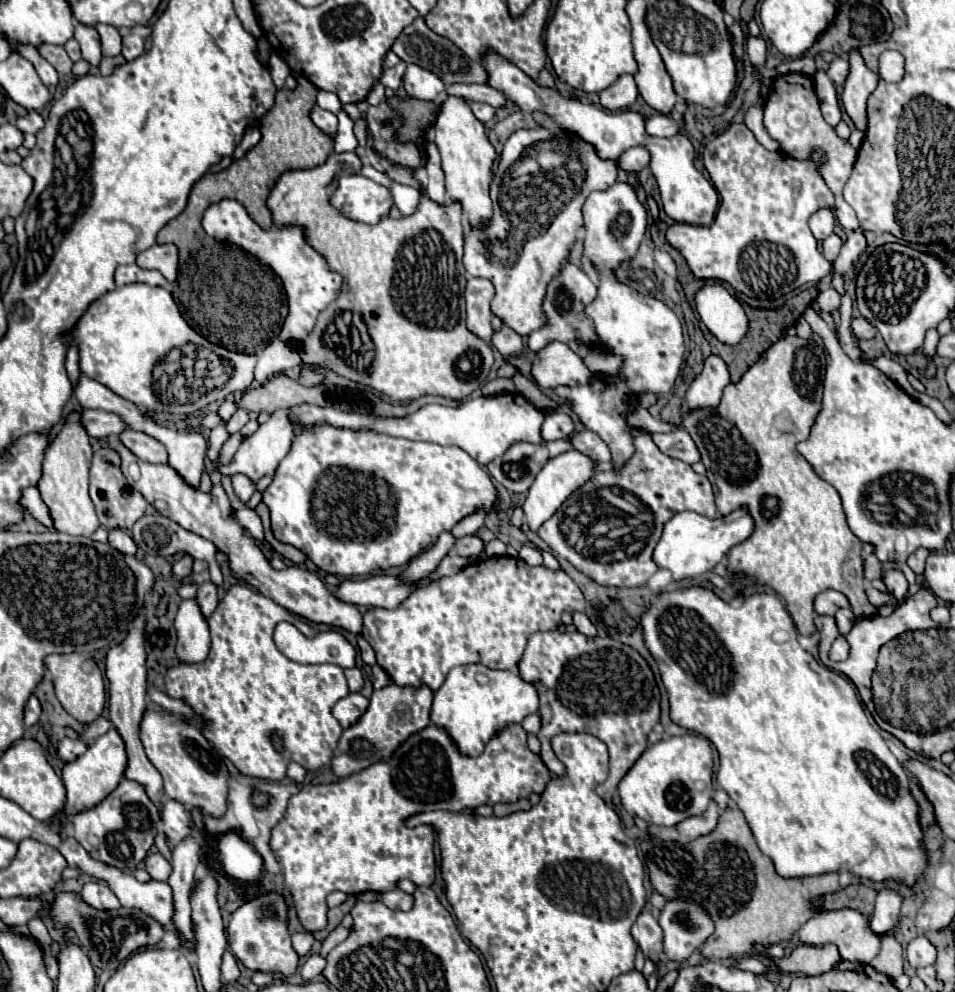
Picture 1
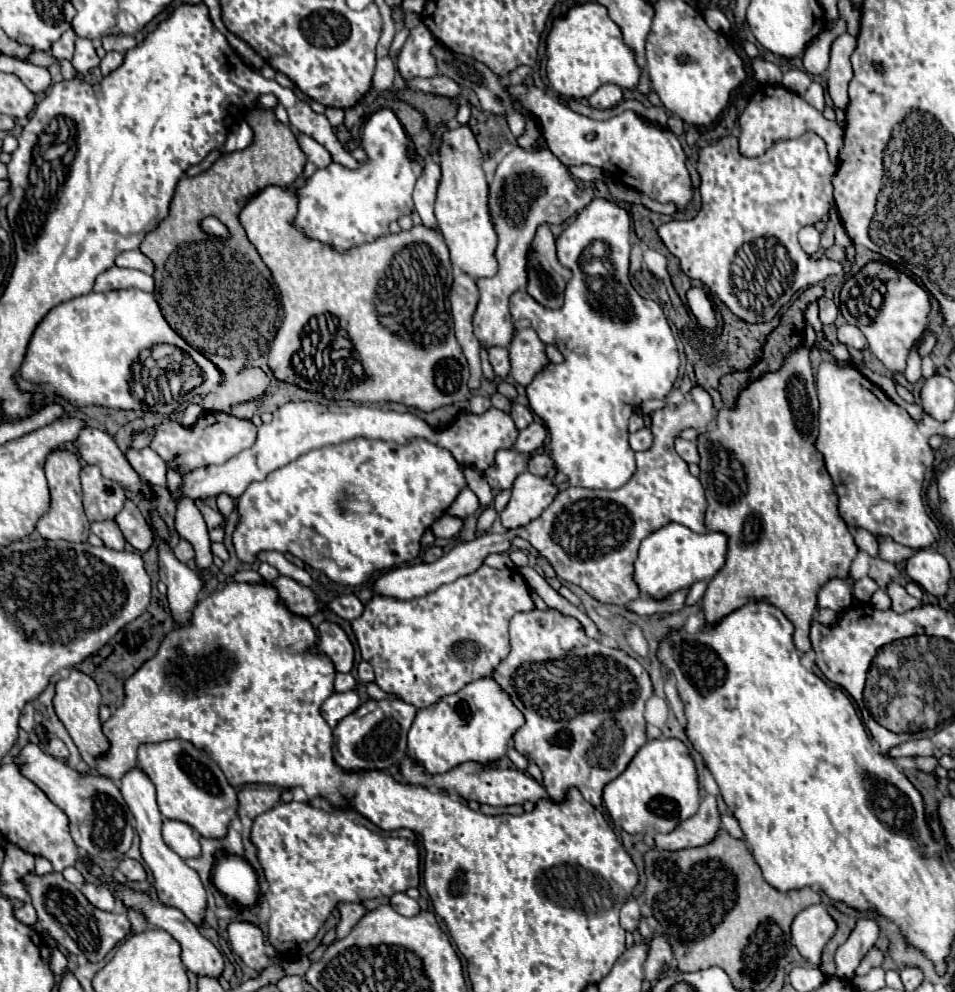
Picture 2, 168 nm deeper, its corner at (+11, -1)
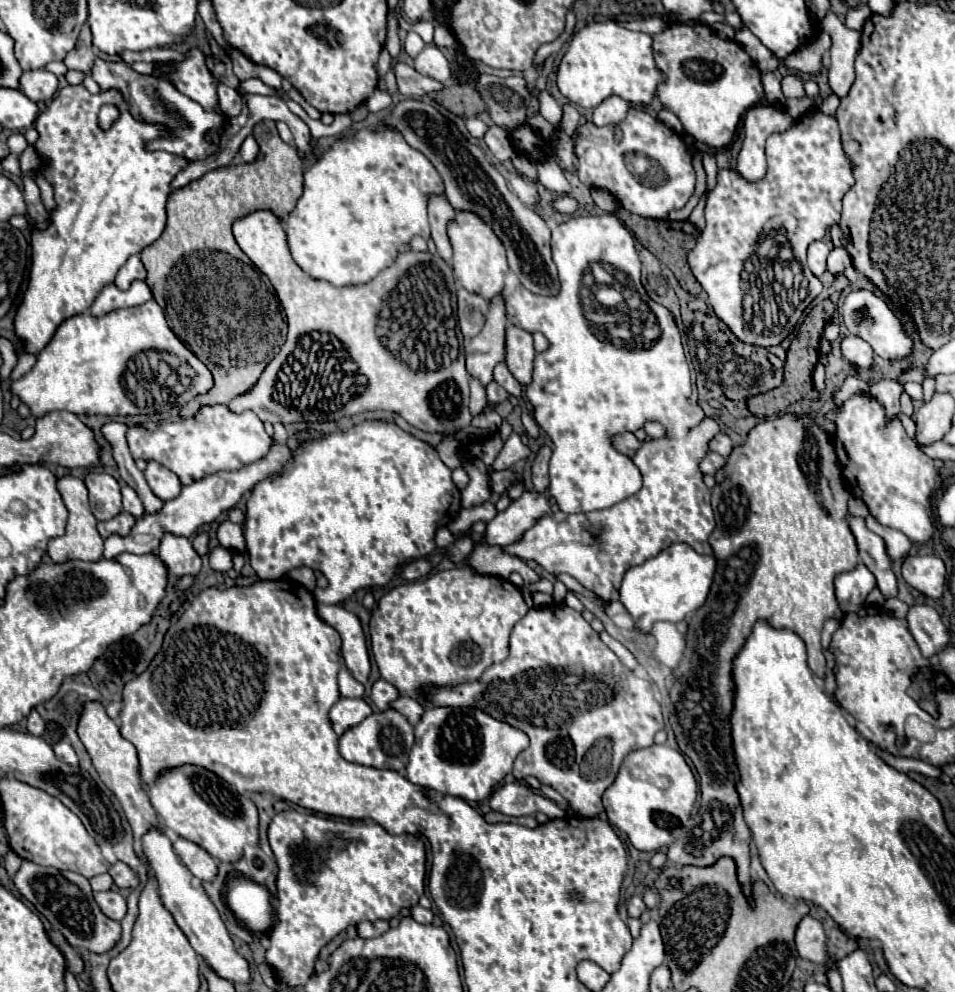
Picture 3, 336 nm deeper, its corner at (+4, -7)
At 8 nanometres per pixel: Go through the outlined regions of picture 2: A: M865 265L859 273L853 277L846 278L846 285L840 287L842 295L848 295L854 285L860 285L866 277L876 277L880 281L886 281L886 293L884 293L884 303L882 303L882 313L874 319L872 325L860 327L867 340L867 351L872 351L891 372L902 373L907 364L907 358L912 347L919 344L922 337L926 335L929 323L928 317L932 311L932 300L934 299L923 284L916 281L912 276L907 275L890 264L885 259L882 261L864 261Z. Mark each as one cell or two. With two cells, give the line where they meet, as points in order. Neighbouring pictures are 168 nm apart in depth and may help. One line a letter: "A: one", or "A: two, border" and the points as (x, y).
A: one

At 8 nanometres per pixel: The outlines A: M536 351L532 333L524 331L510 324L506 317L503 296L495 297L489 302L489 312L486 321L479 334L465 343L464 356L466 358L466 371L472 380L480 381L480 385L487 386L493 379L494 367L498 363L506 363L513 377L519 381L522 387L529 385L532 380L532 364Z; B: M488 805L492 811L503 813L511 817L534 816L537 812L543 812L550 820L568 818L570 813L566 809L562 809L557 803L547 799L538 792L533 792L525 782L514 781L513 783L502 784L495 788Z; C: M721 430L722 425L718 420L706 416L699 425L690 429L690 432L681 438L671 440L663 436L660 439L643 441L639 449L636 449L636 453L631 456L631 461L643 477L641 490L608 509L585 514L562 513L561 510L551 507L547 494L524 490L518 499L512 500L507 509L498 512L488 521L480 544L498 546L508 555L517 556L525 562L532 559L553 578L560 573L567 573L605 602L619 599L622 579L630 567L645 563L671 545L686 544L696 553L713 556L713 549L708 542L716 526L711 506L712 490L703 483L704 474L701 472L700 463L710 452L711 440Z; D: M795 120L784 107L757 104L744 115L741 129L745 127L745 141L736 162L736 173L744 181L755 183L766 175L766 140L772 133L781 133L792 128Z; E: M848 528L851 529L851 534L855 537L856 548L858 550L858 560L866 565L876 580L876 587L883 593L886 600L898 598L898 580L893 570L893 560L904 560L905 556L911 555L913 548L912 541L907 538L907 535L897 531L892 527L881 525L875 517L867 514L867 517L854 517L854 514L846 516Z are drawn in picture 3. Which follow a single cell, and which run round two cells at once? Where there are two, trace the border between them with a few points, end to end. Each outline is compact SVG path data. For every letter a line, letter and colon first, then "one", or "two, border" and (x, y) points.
A: two, border (509, 323), (505, 326), (504, 330), (504, 361)
B: one
C: two, border (554, 510), (544, 513), (520, 539), (503, 549)
D: one
E: two, border (865, 518), (865, 525), (882, 539), (886, 553), (892, 560)

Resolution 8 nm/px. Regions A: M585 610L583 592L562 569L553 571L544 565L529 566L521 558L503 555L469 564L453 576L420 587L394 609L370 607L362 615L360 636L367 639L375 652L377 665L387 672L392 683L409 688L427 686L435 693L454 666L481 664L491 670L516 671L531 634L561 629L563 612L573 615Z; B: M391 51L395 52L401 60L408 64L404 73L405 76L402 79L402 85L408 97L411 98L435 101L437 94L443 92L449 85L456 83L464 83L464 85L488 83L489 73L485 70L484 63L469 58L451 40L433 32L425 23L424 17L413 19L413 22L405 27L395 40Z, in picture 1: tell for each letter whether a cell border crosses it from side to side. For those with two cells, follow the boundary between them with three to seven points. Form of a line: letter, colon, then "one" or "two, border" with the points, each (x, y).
A: one
B: two, border (408, 65), (415, 63), (430, 70), (446, 86)

